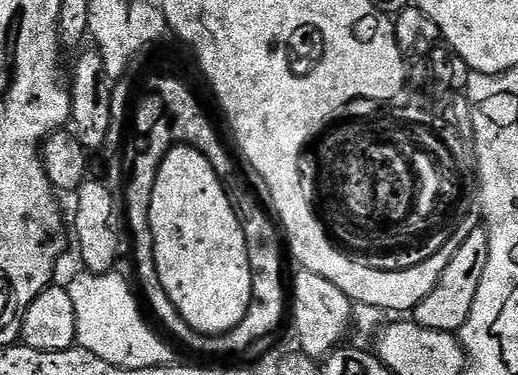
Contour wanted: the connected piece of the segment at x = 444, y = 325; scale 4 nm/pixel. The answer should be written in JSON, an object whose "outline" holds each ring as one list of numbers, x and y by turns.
{"outline":[[481,228,470,232,466,244,458,248,458,253,450,264,446,264,446,272,434,284,434,292,422,300,414,311,414,321,422,328,430,328,434,332,456,334,466,324,470,316,470,308,474,308,474,296,478,296,478,284,482,284,482,272,486,272,486,260,490,260,490,240,487,229]]}

